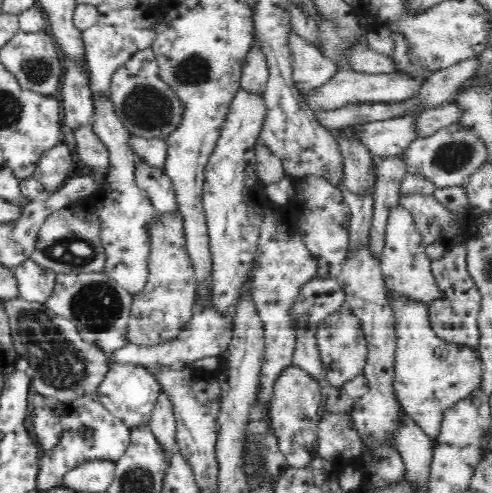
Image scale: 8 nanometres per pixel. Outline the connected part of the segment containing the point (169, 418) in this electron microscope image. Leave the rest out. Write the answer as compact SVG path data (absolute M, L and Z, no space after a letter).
M162 392L156 401L148 424L156 439L162 443L162 447L169 454L174 454L177 450L175 441L176 423L173 412L174 409L168 395Z

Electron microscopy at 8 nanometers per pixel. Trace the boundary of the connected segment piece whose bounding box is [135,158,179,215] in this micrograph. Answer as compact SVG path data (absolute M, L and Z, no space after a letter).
M138 158L135 162L135 179L160 215L179 210L173 182L163 169L155 169Z

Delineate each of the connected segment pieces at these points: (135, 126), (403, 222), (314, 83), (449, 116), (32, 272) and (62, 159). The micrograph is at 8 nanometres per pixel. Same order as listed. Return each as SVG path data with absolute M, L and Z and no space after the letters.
M152 48L136 52L114 72L109 94L115 112L131 135L165 140L182 122L184 105L172 88L159 77L159 64Z
M394 206L388 214L386 224L386 242L379 257L379 264L384 277L384 286L388 292L396 296L410 297L413 301L436 300L442 296L434 278L431 259L425 254L425 244L422 235L418 232L414 217L403 206Z
M290 33L288 40L292 67L292 81L305 98L310 91L320 88L341 68L332 60L323 56L323 52L299 34Z
M448 102L442 106L436 106L434 109L422 112L416 117L416 134L420 138L430 136L443 130L452 124L460 122L460 109L458 103Z
M32 258L12 271L18 283L20 298L30 302L45 303L53 295L57 274L38 267Z
M63 142L49 148L38 160L38 166L34 170L32 178L42 183L44 190L55 192L68 179L68 173L73 165L72 154L70 146Z

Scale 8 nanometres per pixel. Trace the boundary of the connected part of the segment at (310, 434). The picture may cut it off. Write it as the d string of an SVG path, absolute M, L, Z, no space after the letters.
M293 364L285 368L274 383L269 408L271 428L275 430L280 453L284 455L288 467L302 467L318 457L316 444L320 402L322 402L322 395L320 395L318 381L304 369Z

